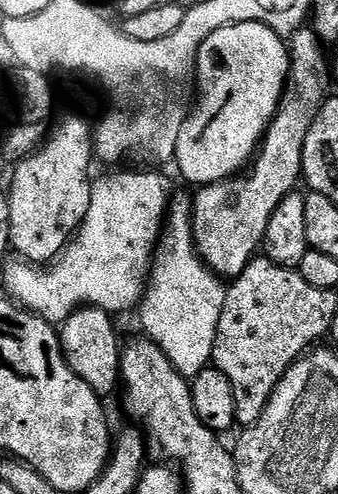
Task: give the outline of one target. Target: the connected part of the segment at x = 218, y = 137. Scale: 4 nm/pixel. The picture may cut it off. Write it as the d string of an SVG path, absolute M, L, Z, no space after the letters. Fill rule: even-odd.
M231 22L229 26L218 26L214 31L206 34L204 44L200 44L198 49L198 60L196 63L196 82L198 78L198 90L202 93L202 99L198 102L198 107L191 109L186 116L186 122L182 125L180 140L176 140L176 152L173 161L178 162L178 170L190 182L195 182L195 187L201 188L210 186L213 182L225 182L228 178L233 178L239 172L247 169L248 163L255 157L260 145L260 140L266 135L266 130L270 127L270 121L274 119L274 113L278 111L278 105L282 99L282 93L286 87L286 77L290 75L290 51L283 35L276 33L272 28L259 26L257 22Z

